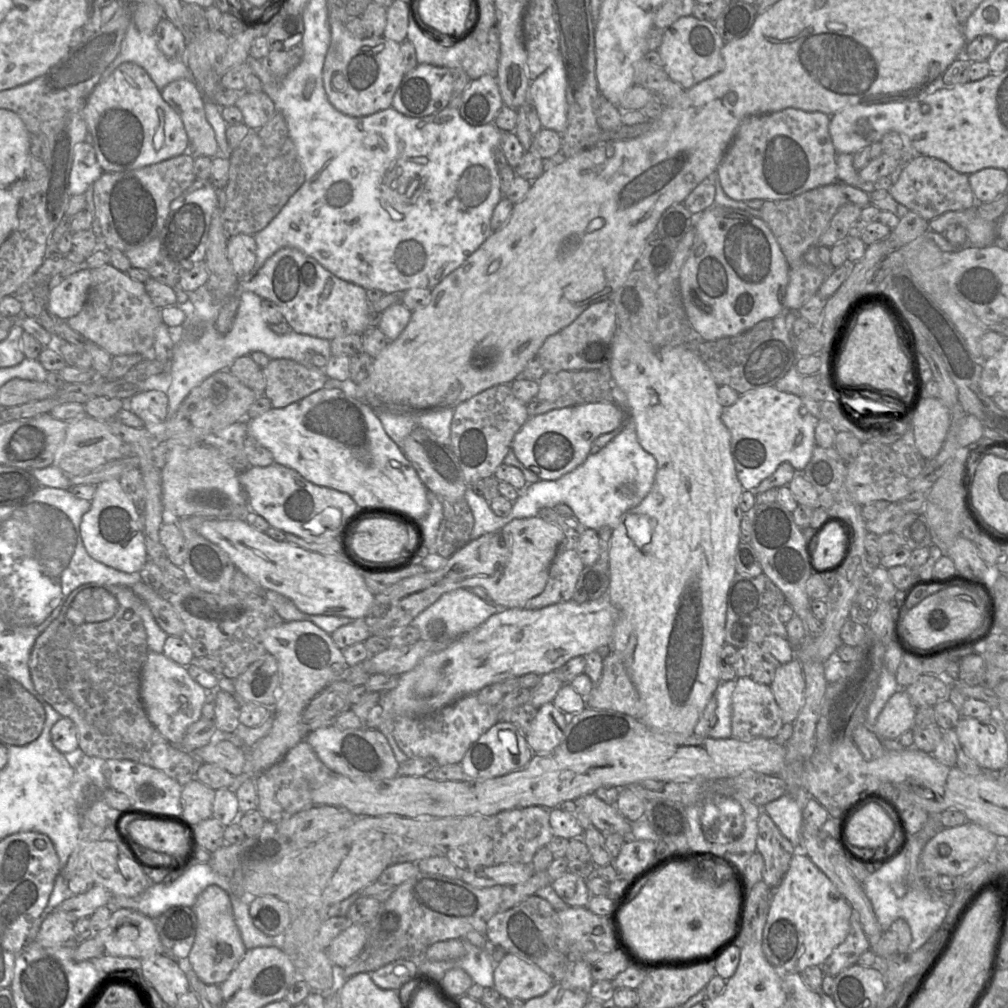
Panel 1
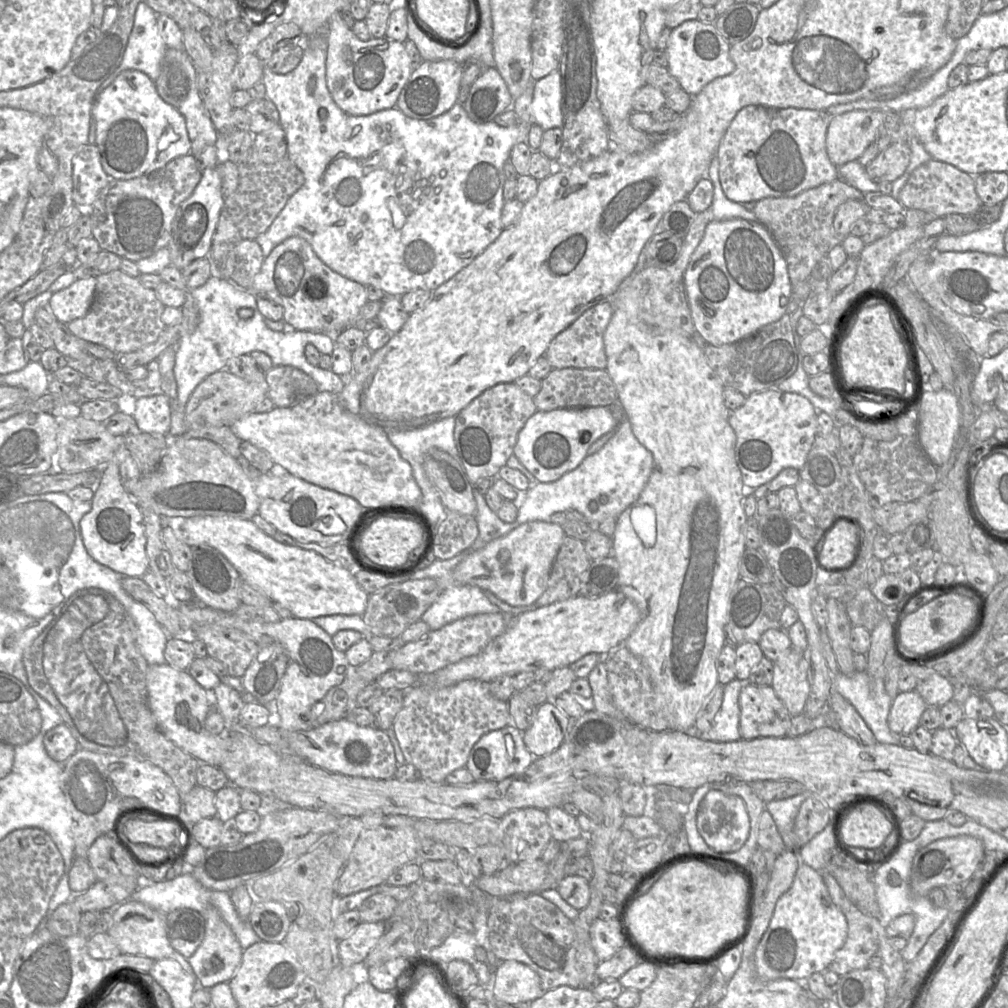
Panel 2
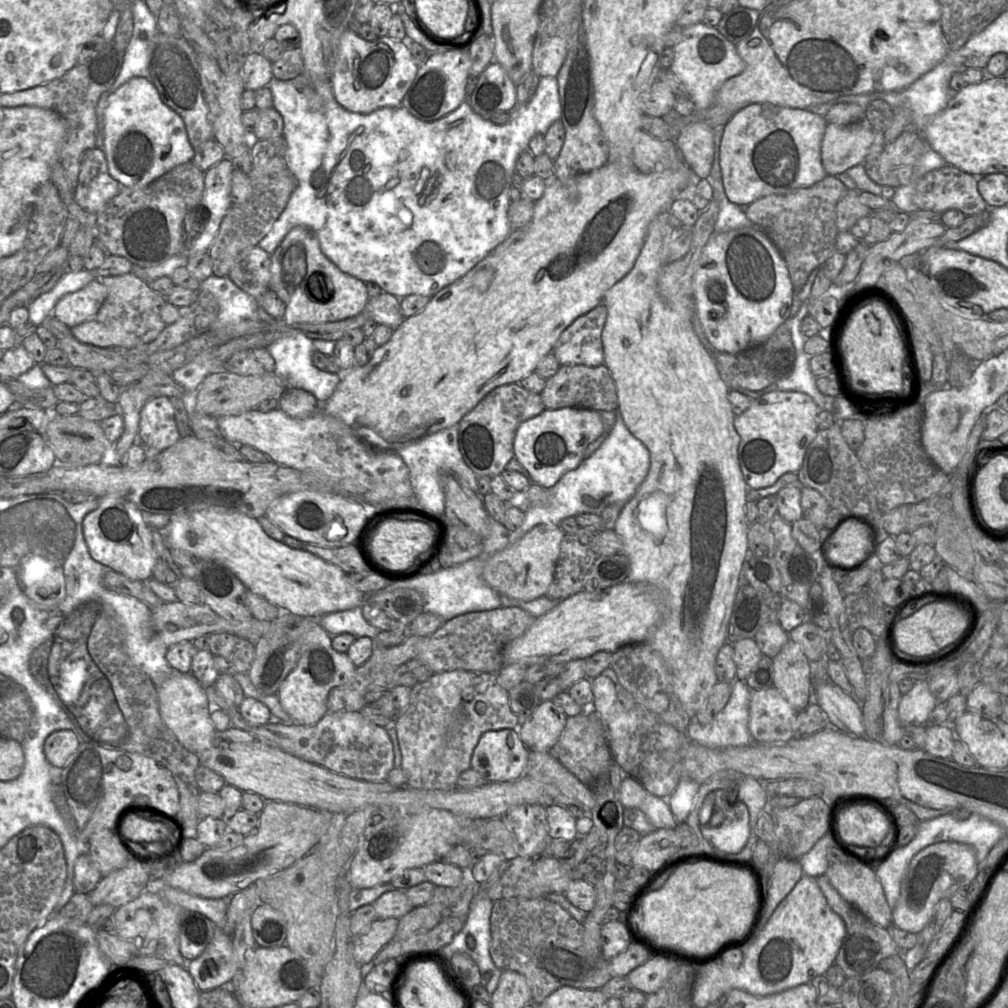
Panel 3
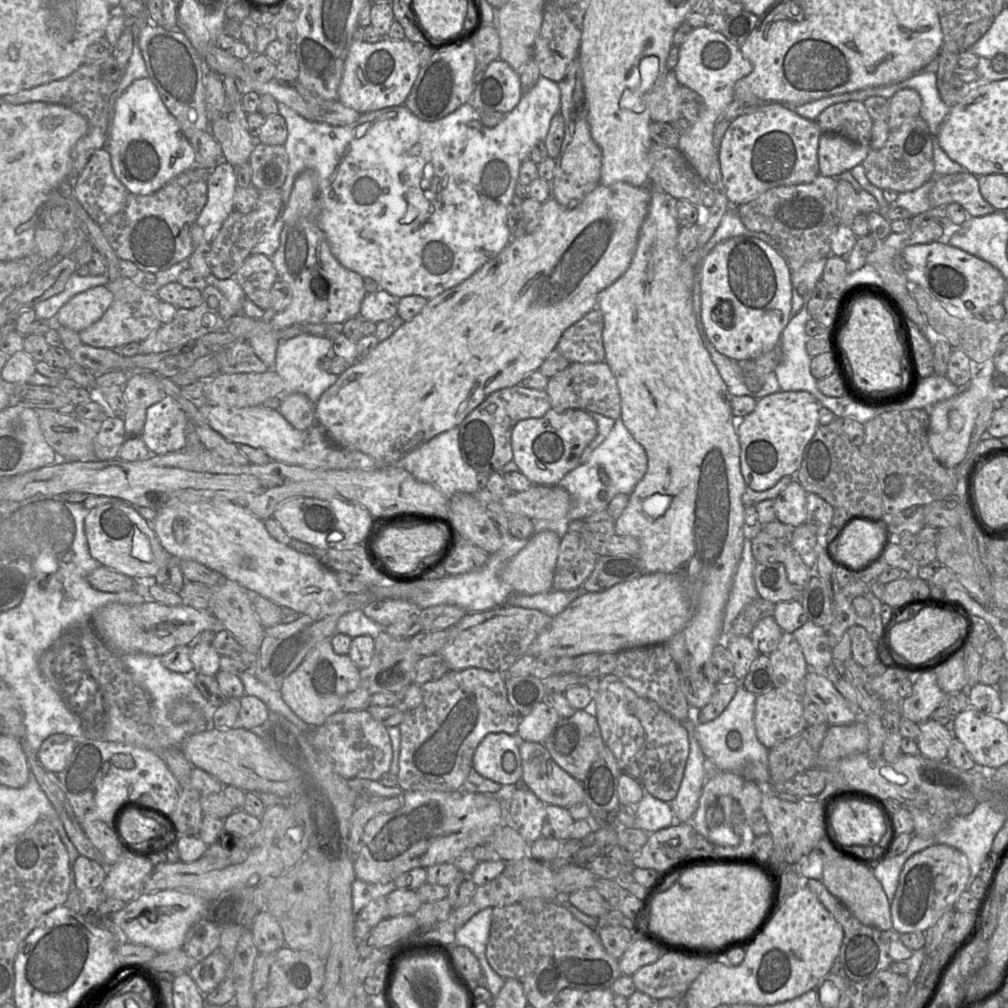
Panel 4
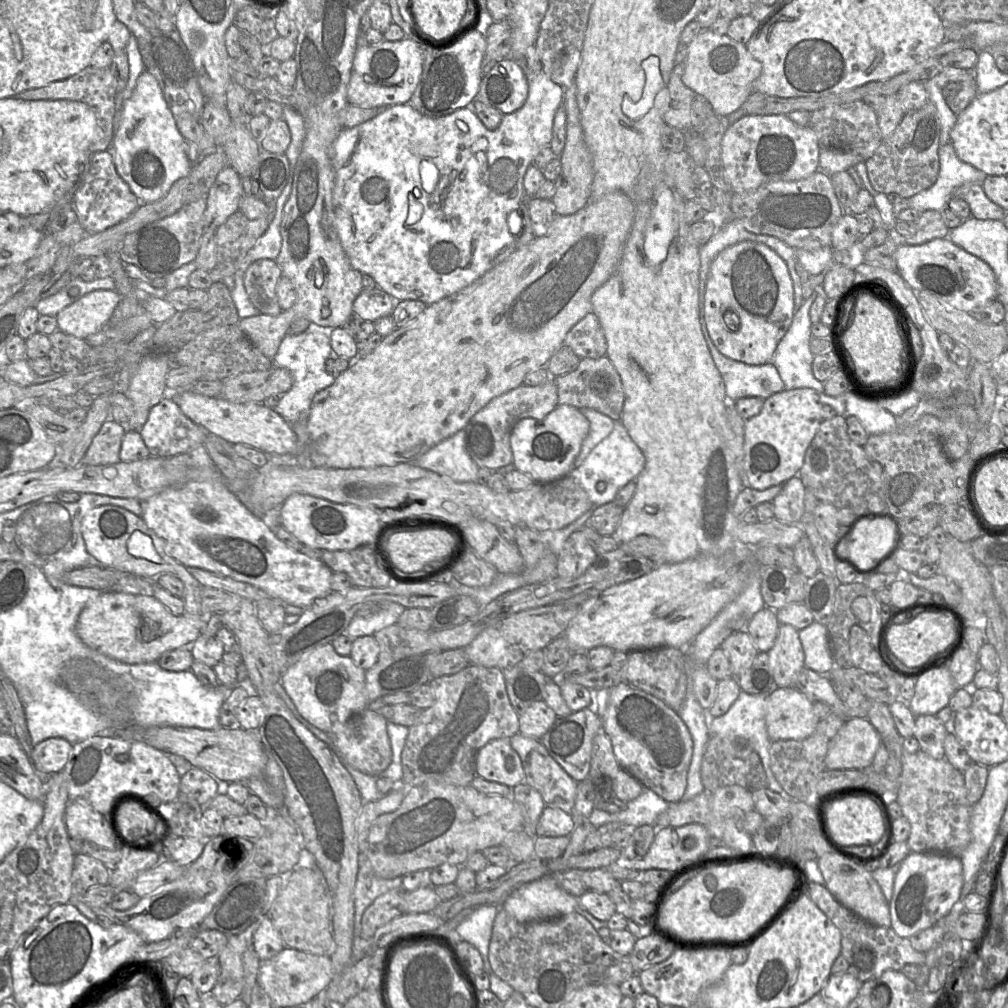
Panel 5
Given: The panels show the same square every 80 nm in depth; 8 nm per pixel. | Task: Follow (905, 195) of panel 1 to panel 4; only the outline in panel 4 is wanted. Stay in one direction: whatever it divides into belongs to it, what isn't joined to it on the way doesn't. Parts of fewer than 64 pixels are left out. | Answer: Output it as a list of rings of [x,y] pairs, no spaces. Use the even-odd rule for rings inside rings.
[[[967,171],[938,178],[929,193],[932,207],[959,203],[969,217],[981,217],[995,212],[982,196],[978,177]]]

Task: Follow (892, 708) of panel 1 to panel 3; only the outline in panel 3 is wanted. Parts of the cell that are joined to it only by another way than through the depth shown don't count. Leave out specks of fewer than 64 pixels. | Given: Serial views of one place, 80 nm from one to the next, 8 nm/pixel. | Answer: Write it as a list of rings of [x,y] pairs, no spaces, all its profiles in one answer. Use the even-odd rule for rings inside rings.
[[[915,681],[911,691],[901,696],[898,719],[902,727],[926,725],[928,717],[939,702],[930,691],[928,681]]]

